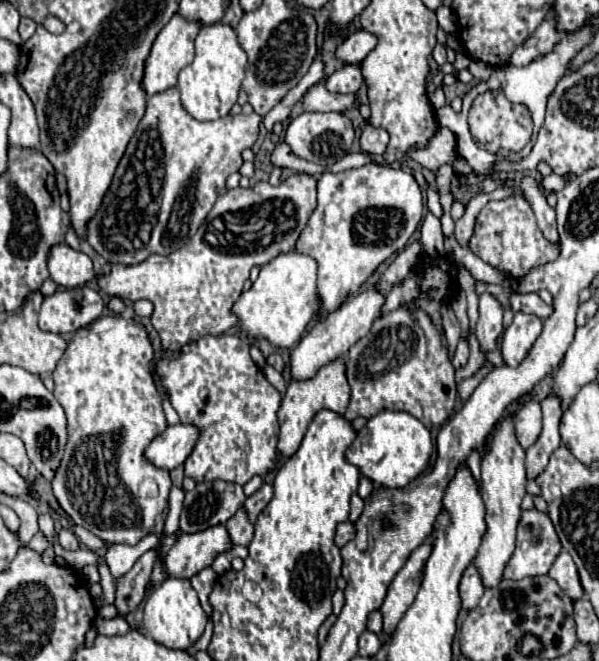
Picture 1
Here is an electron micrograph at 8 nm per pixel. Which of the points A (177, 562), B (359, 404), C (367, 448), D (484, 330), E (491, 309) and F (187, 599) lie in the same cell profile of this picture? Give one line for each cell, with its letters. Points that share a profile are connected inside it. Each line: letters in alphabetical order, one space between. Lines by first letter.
A
B
C
D E
F

